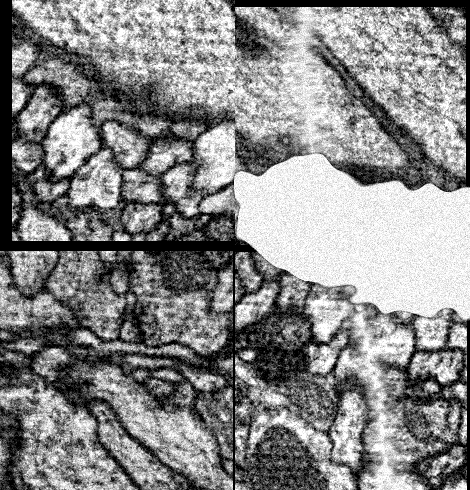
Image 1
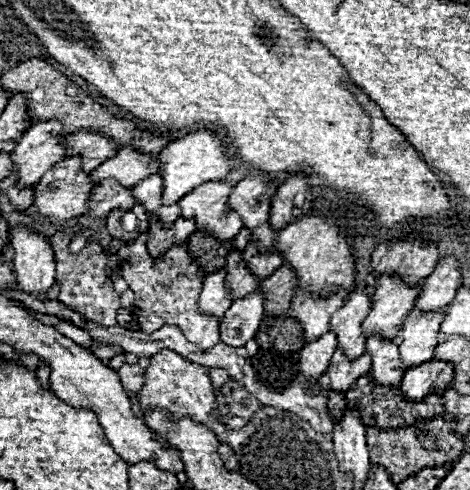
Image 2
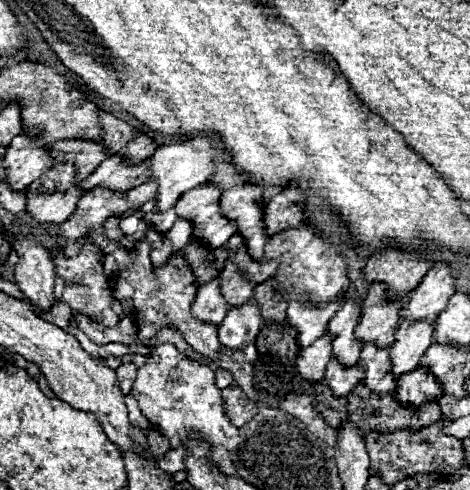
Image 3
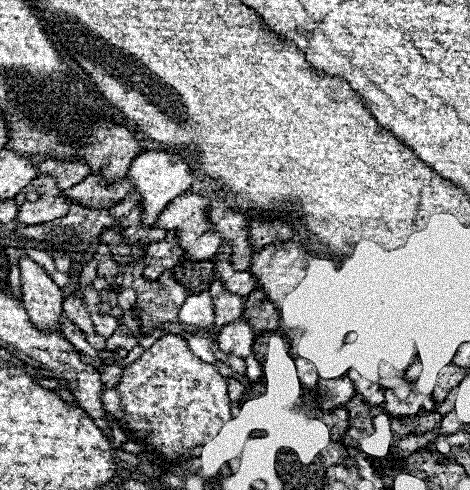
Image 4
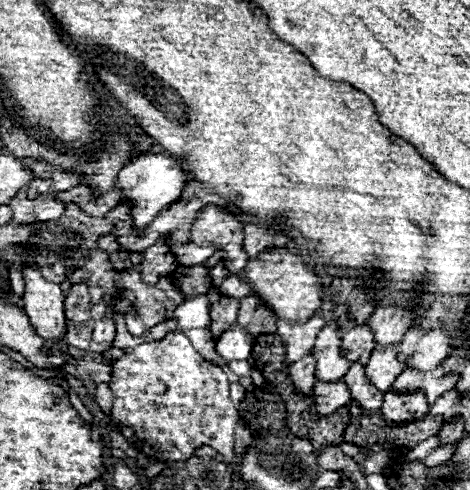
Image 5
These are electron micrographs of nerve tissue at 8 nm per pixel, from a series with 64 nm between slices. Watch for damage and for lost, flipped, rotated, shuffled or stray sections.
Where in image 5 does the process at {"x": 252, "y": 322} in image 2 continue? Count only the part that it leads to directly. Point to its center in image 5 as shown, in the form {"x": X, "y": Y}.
{"x": 233, "y": 346}

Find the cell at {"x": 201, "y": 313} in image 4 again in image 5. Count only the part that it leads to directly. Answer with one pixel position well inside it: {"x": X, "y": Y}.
{"x": 193, "y": 314}

